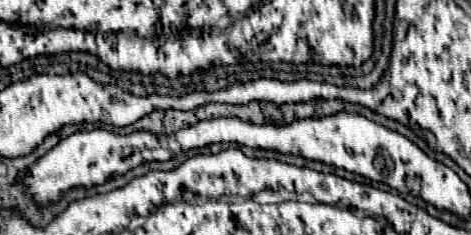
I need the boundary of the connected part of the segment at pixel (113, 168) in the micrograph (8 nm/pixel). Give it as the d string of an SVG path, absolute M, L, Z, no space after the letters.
M105 129L93 131L77 131L67 139L61 139L57 147L53 147L47 155L43 155L25 177L25 185L29 187L31 195L39 203L57 201L59 195L71 187L93 187L101 185L111 175L123 175L129 169L141 165L141 151L153 147L153 133L151 131L135 131L129 135L117 135Z

